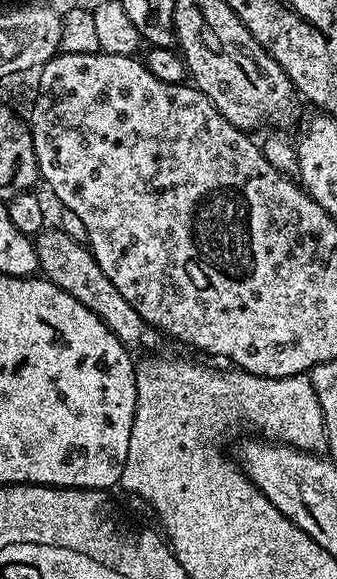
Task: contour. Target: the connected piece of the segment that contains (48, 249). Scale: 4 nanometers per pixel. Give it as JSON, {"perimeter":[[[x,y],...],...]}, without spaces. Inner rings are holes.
{"perimeter":[[[45,228],[35,235],[34,245],[40,265],[39,273],[43,277],[62,288],[62,292],[70,292],[70,296],[74,296],[78,304],[86,304],[86,308],[90,308],[90,312],[94,312],[94,316],[98,316],[102,324],[106,324],[106,328],[110,328],[110,332],[118,336],[118,340],[129,352],[137,352],[143,346],[148,349],[145,351],[155,351],[152,349],[162,341],[161,335],[153,326],[145,324],[142,316],[134,312],[126,296],[122,296],[122,292],[118,292],[114,284],[110,284],[110,276],[106,276],[106,272],[98,268],[98,260],[94,260],[85,243],[74,240],[65,230]]]}

